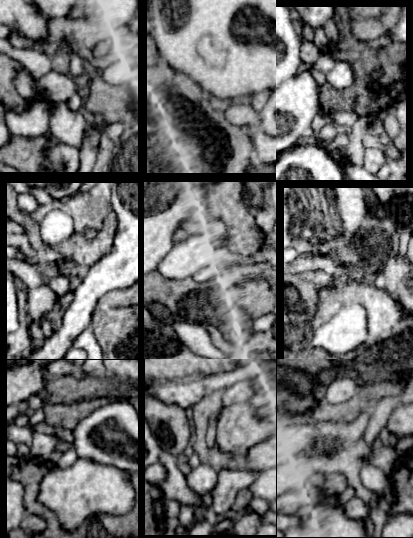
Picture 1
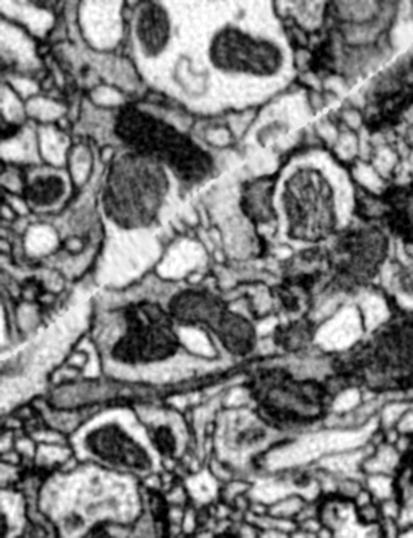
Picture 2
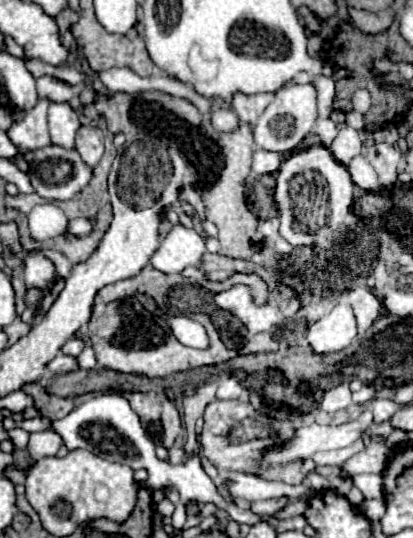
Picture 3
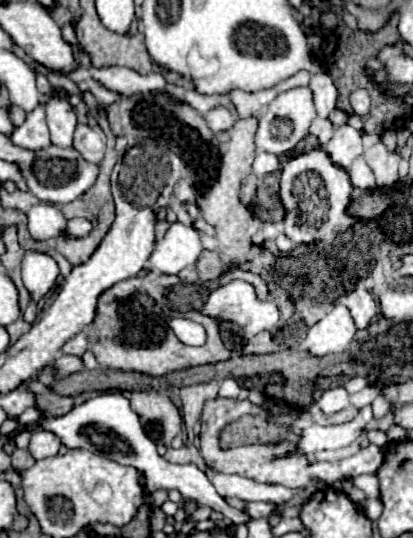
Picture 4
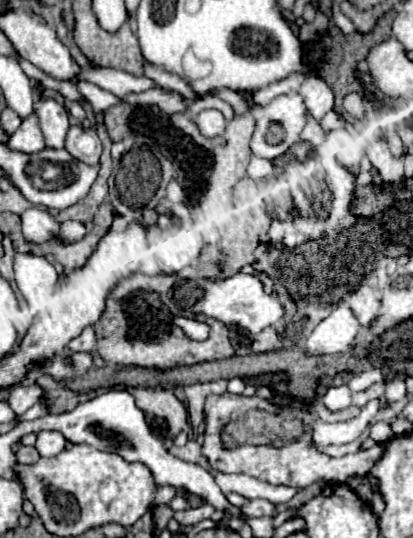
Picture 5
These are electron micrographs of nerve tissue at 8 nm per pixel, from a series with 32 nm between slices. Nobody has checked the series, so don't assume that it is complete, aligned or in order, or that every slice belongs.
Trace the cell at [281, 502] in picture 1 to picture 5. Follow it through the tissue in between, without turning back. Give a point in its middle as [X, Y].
[253, 509]

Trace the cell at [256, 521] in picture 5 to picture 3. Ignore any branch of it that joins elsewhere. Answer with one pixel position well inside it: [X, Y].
[262, 535]

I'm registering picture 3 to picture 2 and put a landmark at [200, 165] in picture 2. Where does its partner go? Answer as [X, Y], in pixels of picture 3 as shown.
[209, 150]

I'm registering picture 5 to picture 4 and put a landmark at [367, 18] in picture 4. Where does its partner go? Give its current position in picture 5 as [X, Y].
[361, 21]

